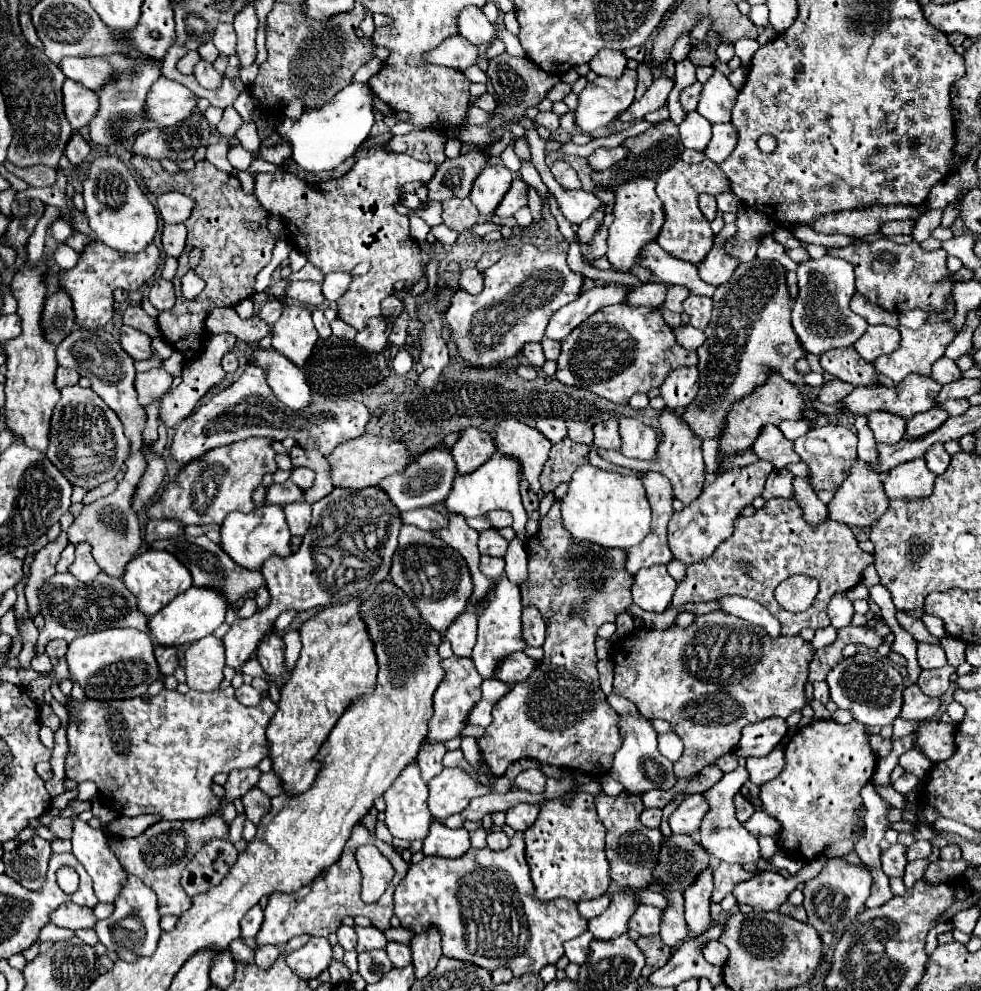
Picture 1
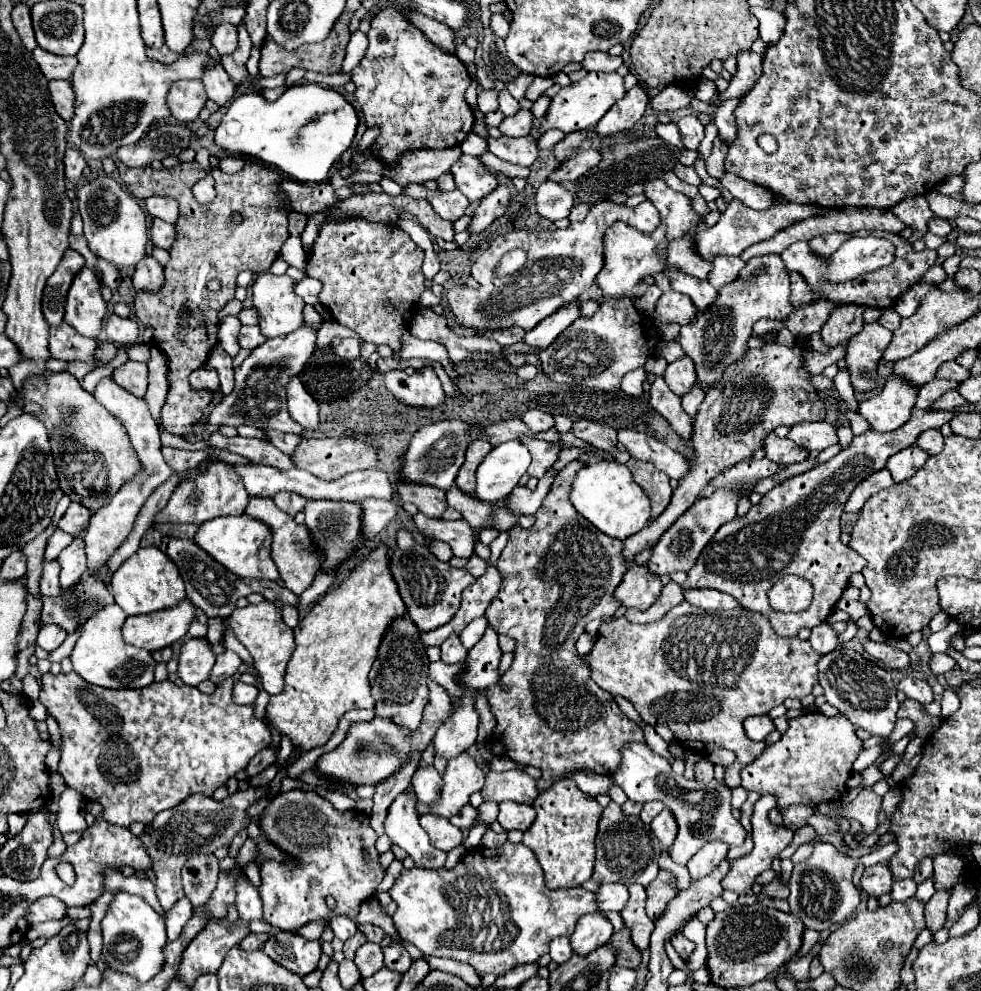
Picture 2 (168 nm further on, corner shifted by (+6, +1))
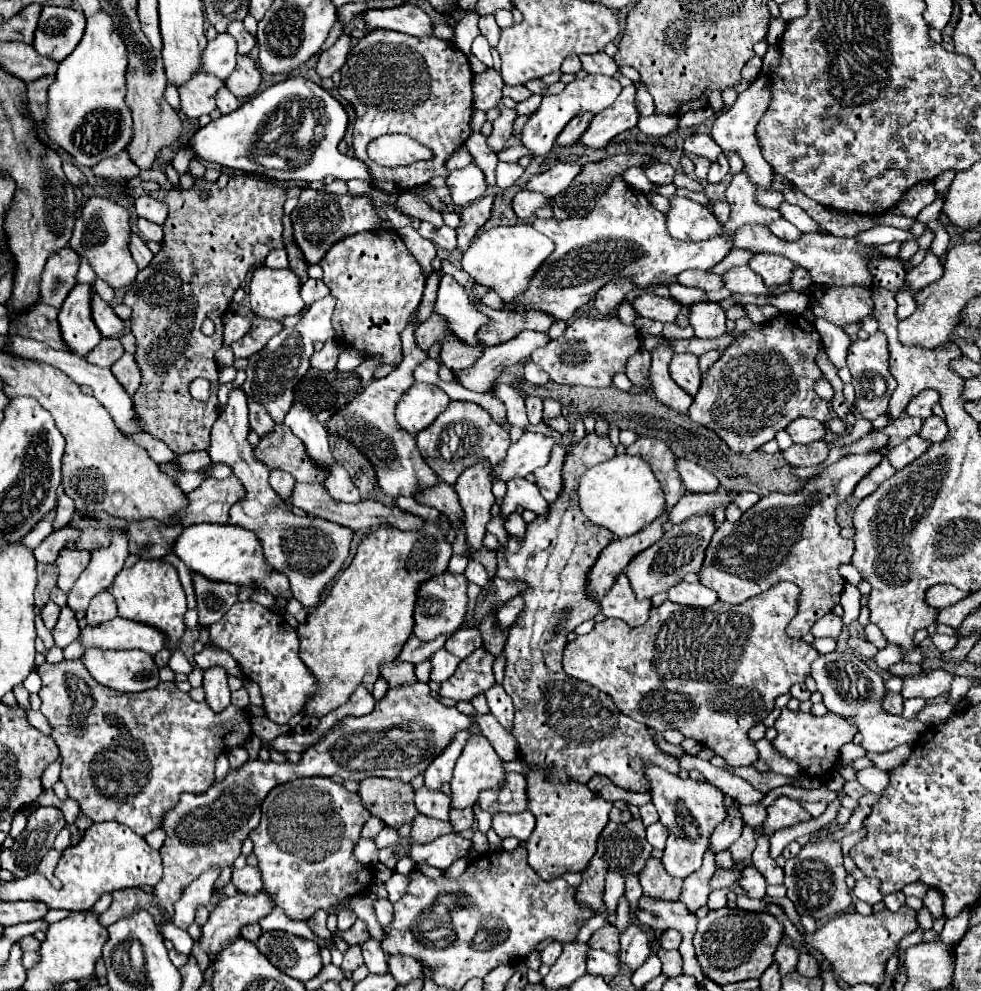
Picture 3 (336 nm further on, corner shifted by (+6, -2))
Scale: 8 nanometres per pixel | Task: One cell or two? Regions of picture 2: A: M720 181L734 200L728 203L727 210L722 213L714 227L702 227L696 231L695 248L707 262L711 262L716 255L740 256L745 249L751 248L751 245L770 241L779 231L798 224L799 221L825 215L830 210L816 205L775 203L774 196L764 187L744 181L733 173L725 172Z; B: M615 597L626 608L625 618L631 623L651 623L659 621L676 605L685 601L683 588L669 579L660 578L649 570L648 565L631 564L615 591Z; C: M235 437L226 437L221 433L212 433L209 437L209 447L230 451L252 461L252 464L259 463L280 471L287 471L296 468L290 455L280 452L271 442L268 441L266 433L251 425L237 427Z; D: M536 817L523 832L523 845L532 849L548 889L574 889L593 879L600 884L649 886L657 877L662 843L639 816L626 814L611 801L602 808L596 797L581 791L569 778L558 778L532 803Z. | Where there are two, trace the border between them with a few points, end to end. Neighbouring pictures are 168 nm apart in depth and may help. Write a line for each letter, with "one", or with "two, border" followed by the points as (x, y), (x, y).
A: two, border (734, 200), (738, 200), (742, 204), (754, 209), (763, 209), (774, 203)
B: two, border (666, 581), (649, 608), (644, 610), (635, 607), (626, 608)
C: two, border (237, 435), (255, 437), (268, 442)
D: two, border (602, 808), (597, 821), (592, 877)

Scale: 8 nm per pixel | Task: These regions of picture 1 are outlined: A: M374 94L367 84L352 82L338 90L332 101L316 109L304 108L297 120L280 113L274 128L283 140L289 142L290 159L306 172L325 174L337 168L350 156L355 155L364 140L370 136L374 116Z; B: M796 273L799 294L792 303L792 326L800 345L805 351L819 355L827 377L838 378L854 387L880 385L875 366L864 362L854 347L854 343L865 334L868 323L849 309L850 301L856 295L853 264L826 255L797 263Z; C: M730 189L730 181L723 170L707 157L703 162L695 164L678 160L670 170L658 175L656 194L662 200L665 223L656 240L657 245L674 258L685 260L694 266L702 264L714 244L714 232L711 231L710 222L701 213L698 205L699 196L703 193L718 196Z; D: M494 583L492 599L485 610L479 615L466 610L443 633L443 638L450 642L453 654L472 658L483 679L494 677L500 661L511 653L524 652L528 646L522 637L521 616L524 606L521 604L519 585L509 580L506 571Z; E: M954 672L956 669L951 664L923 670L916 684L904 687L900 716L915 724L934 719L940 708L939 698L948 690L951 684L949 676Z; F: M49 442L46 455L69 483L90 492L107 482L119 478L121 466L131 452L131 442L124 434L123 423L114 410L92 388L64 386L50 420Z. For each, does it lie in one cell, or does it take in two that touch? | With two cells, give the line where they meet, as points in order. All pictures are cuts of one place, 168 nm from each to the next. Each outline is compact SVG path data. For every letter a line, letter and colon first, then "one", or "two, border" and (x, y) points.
A: one
B: two, border (853, 345), (832, 347), (819, 356)
C: one
D: two, border (478, 615), (475, 642), (470, 657)
E: two, border (917, 683), (926, 694), (938, 698)
F: one

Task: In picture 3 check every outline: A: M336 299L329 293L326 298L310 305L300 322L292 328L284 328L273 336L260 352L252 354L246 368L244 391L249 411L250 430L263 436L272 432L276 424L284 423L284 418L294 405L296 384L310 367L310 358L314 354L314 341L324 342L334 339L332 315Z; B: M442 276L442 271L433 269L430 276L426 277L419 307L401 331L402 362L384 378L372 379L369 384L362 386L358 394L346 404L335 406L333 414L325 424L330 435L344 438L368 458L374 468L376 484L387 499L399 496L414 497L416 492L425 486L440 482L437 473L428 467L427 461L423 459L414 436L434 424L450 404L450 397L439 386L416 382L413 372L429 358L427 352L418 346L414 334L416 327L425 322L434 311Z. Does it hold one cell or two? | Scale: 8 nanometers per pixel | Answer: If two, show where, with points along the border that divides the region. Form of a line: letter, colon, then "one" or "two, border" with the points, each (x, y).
A: two, border (246, 395), (252, 396), (266, 409), (275, 425)
B: two, border (415, 382), (396, 402), (393, 412), (398, 424), (413, 436)

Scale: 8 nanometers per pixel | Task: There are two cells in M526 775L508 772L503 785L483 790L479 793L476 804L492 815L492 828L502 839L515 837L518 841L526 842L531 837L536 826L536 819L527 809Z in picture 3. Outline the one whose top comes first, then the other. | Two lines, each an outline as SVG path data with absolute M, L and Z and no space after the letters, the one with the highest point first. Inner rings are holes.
M508 772L504 784L480 792L476 804L491 815L524 811L527 808L526 786L526 775Z
M527 808L518 813L500 812L492 815L492 828L502 839L515 837L518 841L526 842L535 826L535 816Z

